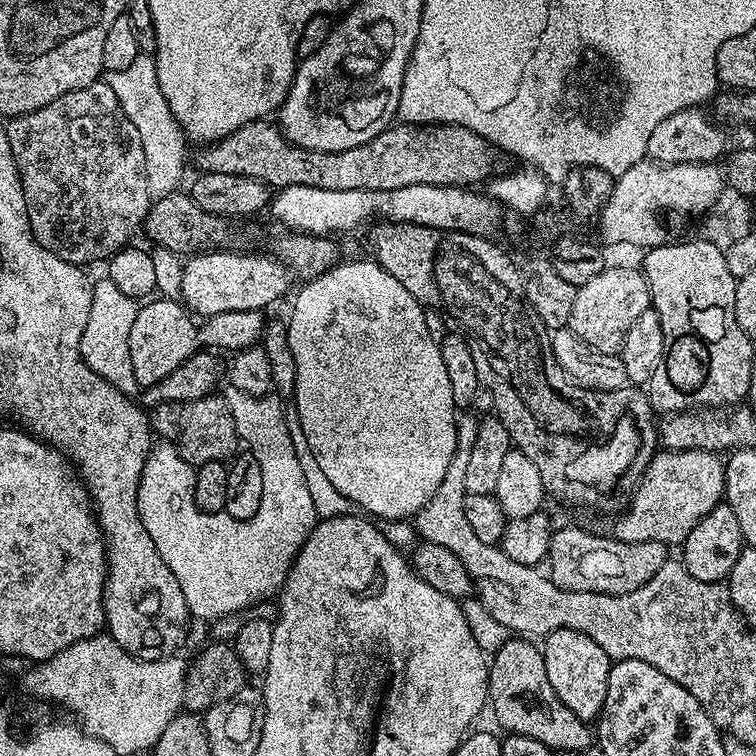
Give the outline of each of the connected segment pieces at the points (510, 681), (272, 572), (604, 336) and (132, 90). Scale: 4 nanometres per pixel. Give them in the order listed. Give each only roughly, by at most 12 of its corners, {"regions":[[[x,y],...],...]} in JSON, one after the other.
{"regions":[[[509,638],[491,657],[490,712],[505,733],[565,754],[589,721],[554,694],[544,653]],[[227,389],[262,466],[249,520],[203,512],[196,468],[148,453],[136,501],[193,617],[275,597],[318,523],[280,396]],[[639,267],[577,287],[568,329],[615,356],[651,306]],[[156,58],[109,72],[146,154],[153,200],[181,191],[186,137],[162,86]]]}

